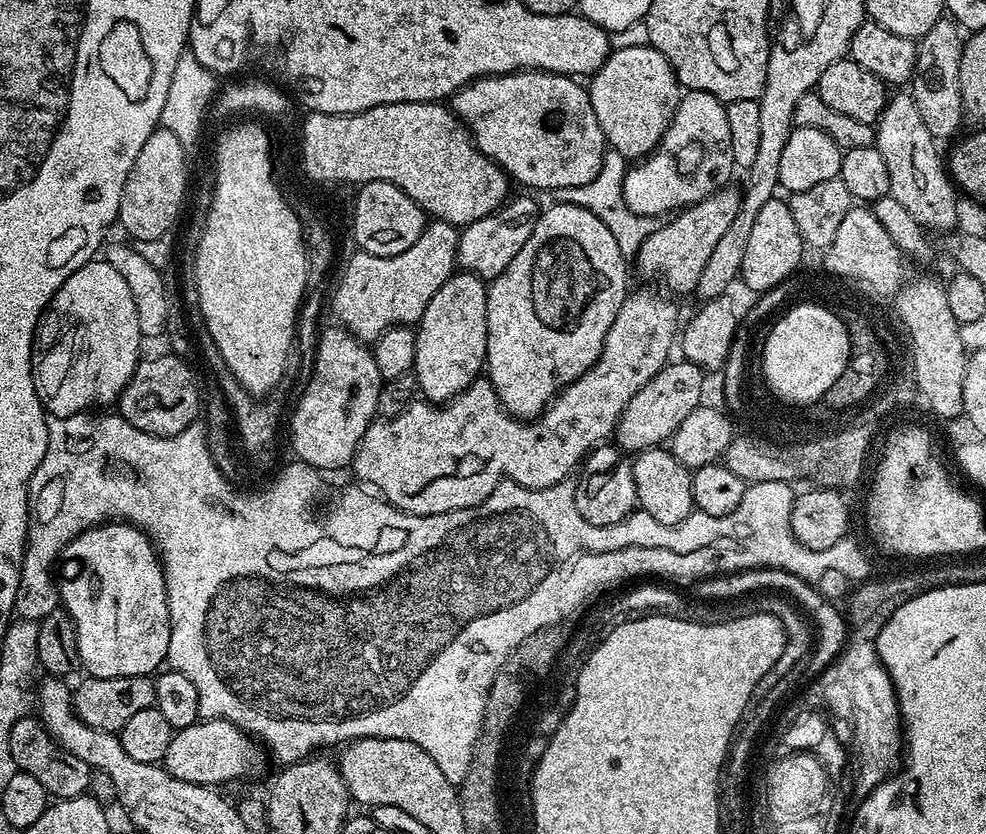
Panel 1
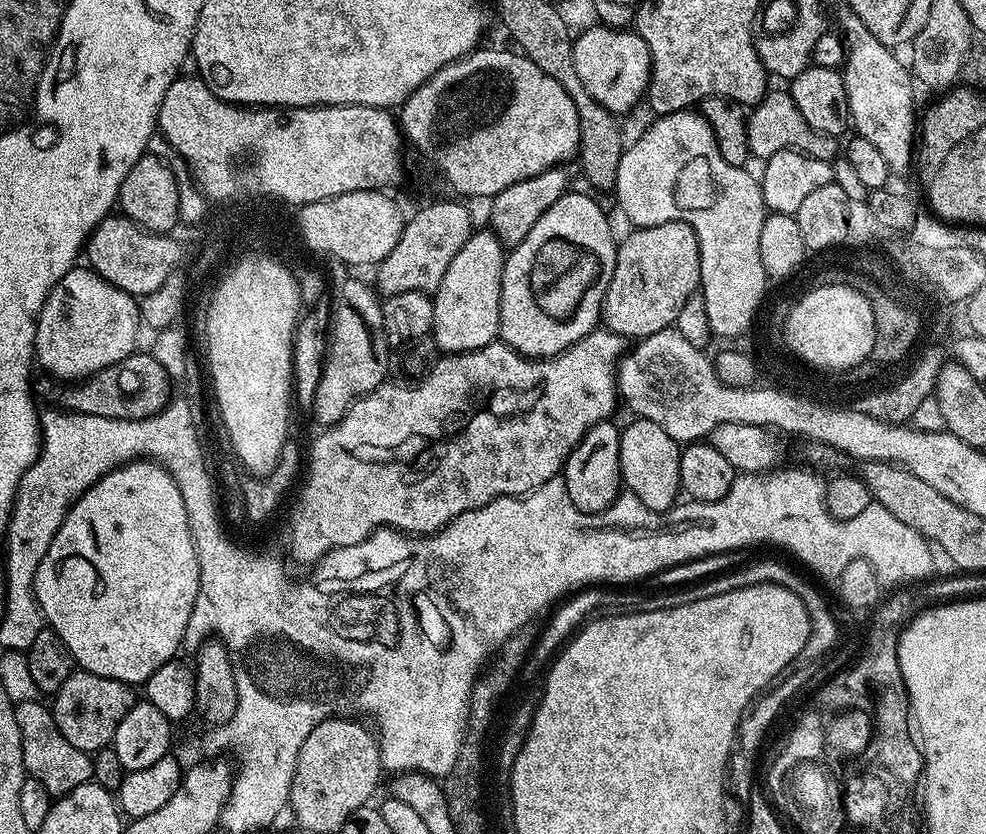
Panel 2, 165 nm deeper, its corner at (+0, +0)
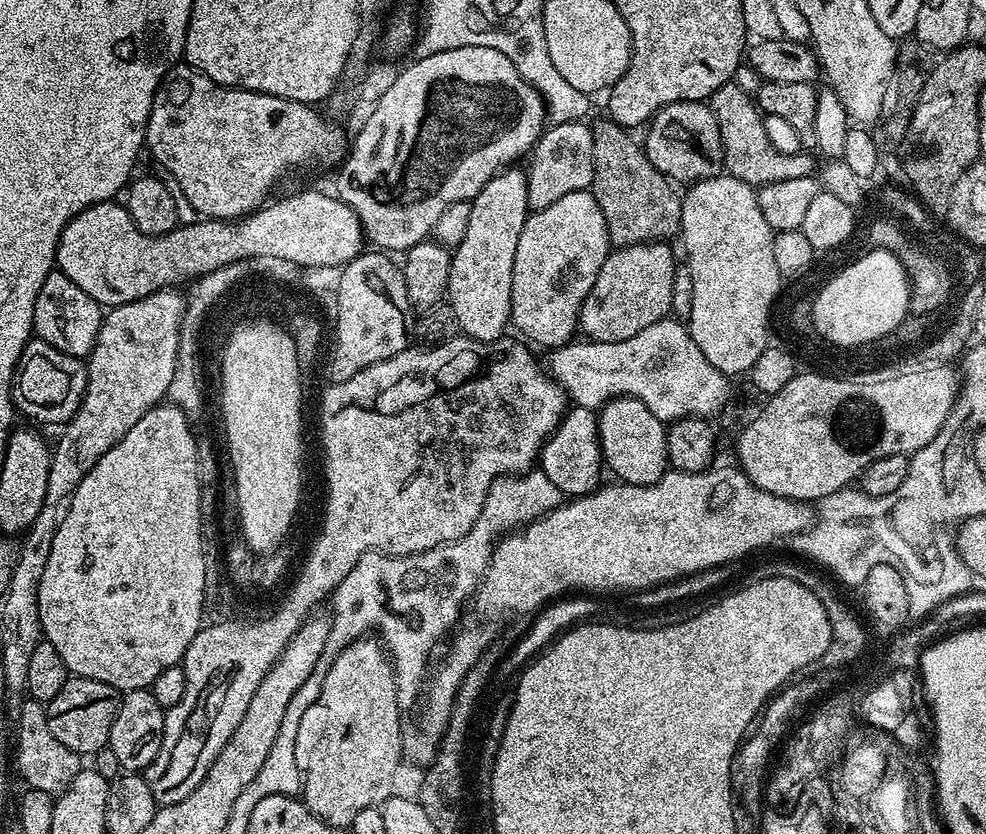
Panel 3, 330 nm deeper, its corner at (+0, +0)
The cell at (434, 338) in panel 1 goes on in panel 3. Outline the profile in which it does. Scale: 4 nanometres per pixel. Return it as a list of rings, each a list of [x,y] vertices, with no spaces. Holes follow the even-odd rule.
[[[509,166],[497,172],[486,186],[470,202],[470,223],[462,242],[452,252],[450,282],[448,283],[447,303],[452,305],[454,318],[458,318],[461,333],[469,340],[490,342],[499,340],[510,328],[512,318],[512,295],[510,286],[514,278],[514,250],[518,250],[518,238],[522,238],[522,226],[530,215],[526,198],[527,171],[520,166]]]

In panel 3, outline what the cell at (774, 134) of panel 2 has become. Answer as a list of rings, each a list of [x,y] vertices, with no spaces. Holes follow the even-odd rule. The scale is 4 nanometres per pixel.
[[[735,82],[718,86],[710,98],[710,107],[718,122],[720,136],[724,139],[723,167],[742,182],[759,190],[766,184],[786,182],[789,178],[806,178],[817,171],[815,155],[807,156],[804,152],[779,152],[768,137],[766,117],[760,111],[760,105],[749,93]]]

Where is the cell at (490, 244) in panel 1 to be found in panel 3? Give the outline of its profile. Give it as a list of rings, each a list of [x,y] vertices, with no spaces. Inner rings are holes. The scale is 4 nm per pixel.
[[[565,120],[545,127],[540,141],[531,153],[532,165],[527,165],[526,198],[532,212],[546,210],[546,206],[566,198],[571,192],[591,189],[594,178],[594,138],[591,127],[578,120]]]

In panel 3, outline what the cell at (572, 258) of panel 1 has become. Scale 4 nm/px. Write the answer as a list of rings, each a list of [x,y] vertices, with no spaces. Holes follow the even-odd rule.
[[[591,191],[571,192],[566,194],[566,198],[558,198],[558,202],[546,206],[546,210],[532,212],[522,226],[518,250],[514,250],[514,278],[510,286],[511,323],[521,332],[519,335],[533,345],[541,344],[544,350],[561,348],[569,343],[578,332],[582,302],[586,294],[590,294],[609,251],[606,218],[602,218],[602,210],[598,210],[598,202],[592,197]]]

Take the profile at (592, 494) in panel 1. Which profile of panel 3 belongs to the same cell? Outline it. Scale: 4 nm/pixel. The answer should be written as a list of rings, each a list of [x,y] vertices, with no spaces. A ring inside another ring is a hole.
[[[569,407],[561,418],[560,425],[552,431],[552,435],[548,437],[548,441],[540,451],[538,457],[539,471],[544,472],[546,478],[550,478],[550,482],[554,482],[554,486],[558,486],[558,490],[565,497],[575,498],[590,494],[596,488],[601,487],[600,468],[602,472],[603,464],[604,454],[600,451],[600,430],[597,413],[590,408]]]

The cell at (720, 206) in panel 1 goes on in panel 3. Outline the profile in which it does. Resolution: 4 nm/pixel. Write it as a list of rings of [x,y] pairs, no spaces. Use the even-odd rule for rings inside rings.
[[[657,242],[609,251],[590,294],[586,294],[582,302],[578,328],[587,339],[622,342],[626,338],[634,338],[638,330],[654,326],[654,322],[671,313],[678,261],[668,247],[667,243]]]

